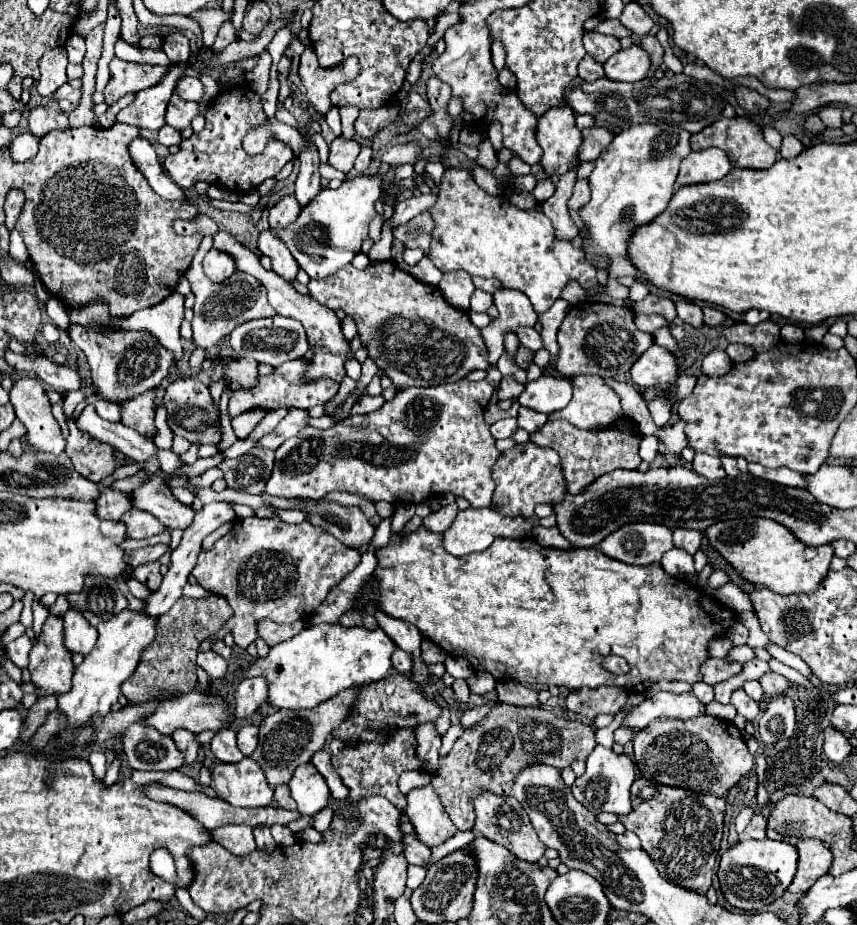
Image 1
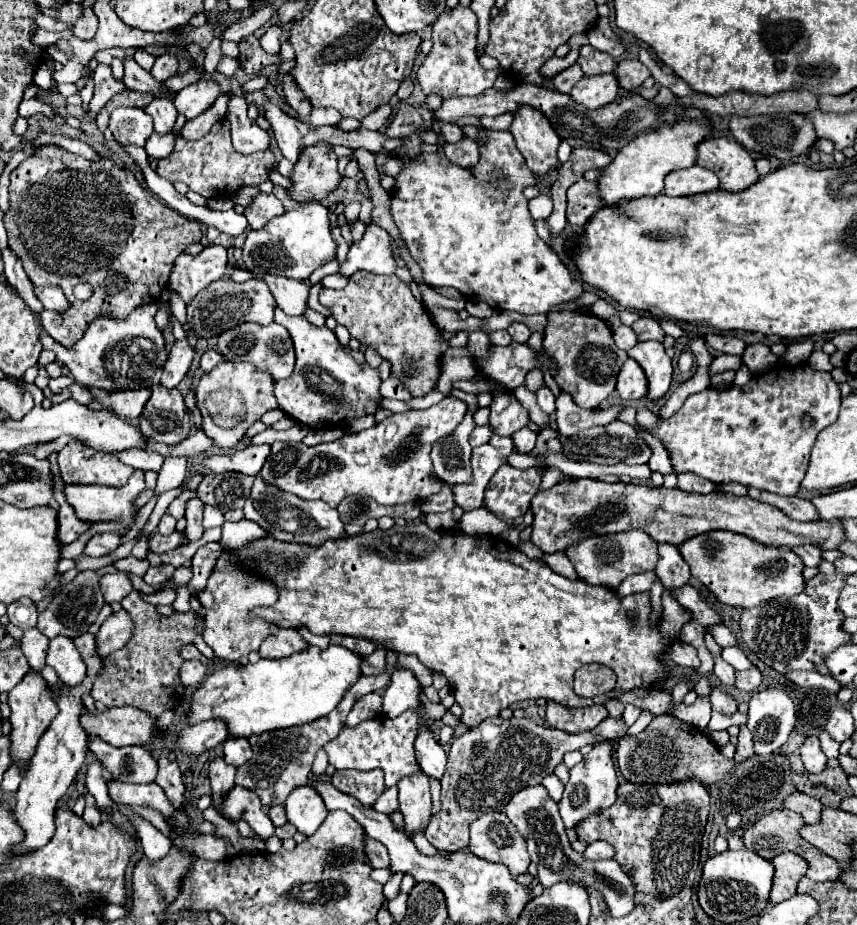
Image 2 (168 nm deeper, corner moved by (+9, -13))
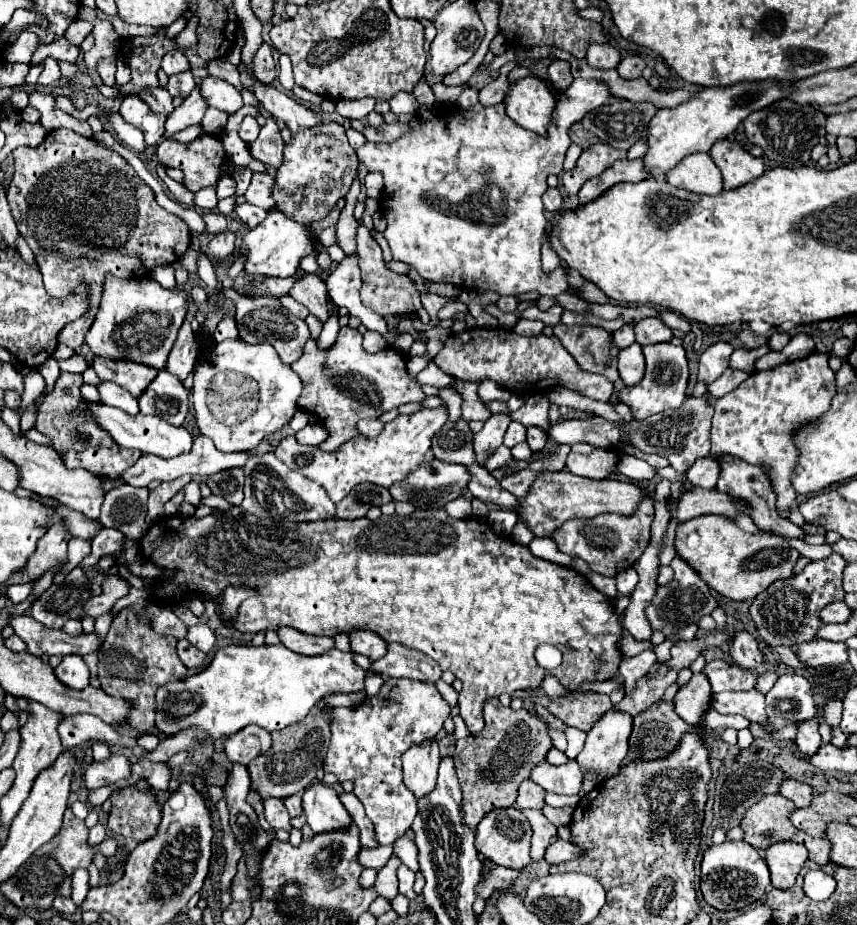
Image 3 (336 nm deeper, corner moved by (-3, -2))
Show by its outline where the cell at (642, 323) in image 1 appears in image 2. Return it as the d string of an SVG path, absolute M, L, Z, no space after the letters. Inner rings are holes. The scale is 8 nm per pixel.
M620 326L620 328L614 330L614 342L616 342L616 346L620 350L628 352L632 346L636 346L638 338L636 338L636 334L634 334L634 330L630 326Z

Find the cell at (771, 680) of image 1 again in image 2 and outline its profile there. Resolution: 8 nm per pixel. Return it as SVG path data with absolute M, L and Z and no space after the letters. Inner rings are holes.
M752 666L750 670L736 672L736 688L742 692L754 694L758 690L760 682L762 682L762 676L760 676L760 670L756 666Z

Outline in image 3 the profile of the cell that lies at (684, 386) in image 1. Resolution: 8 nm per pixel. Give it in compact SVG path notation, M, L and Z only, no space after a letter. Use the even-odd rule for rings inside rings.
M718 341L714 345L710 345L698 361L698 381L710 385L714 383L726 369L728 369L728 359L732 355L734 347L730 343Z

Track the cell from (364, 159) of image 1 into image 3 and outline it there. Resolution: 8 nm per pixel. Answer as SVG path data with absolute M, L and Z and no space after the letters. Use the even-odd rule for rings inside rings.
M574 79L574 83L558 97L558 105L554 111L554 119L552 125L548 129L548 137L542 139L536 133L524 131L520 129L520 125L516 125L508 115L506 115L506 105L494 105L494 107L482 107L480 103L472 109L460 109L460 107L440 107L436 119L432 121L422 121L420 117L416 117L410 125L412 131L404 133L396 143L388 145L388 143L366 143L364 147L360 147L356 151L358 159L368 167L368 171L380 171L384 175L384 193L380 197L380 211L384 211L384 217L388 221L388 227L384 231L384 237L392 249L392 257L394 261L404 261L408 265L412 265L424 279L430 281L440 281L440 283L452 283L464 289L474 289L474 291L496 291L500 295L522 295L528 291L538 291L540 295L550 295L550 297L558 297L560 293L568 291L568 273L562 265L558 265L552 273L544 273L542 269L542 261L540 261L540 247L542 241L546 237L546 233L550 231L550 221L544 215L544 205L542 205L542 193L546 191L546 179L548 175L558 175L562 173L562 163L564 163L564 153L568 149L568 145L572 143L568 137L568 129L572 123L580 121L584 117L584 113L592 111L594 107L600 107L604 103L612 101L612 93L610 87L600 81L600 79Z

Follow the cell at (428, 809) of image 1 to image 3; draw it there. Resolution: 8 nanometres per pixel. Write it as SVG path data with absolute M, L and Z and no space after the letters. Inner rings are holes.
M424 741L424 745L414 745L404 753L404 785L418 797L426 797L436 787L440 749L438 743Z

